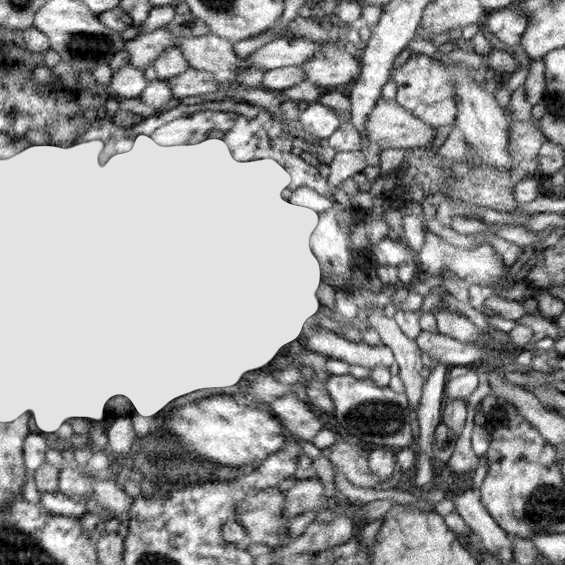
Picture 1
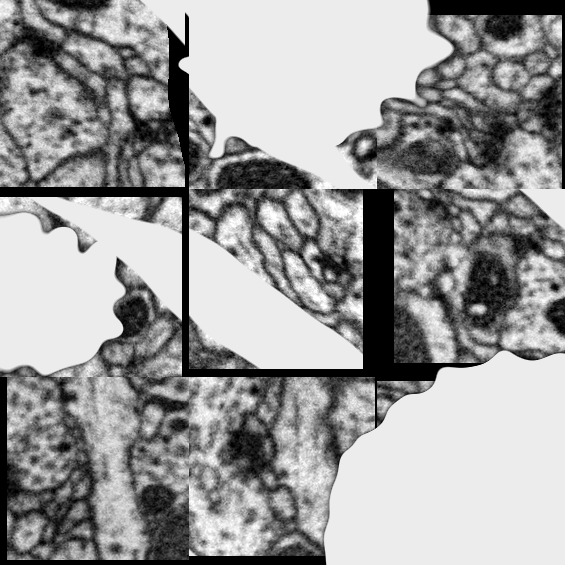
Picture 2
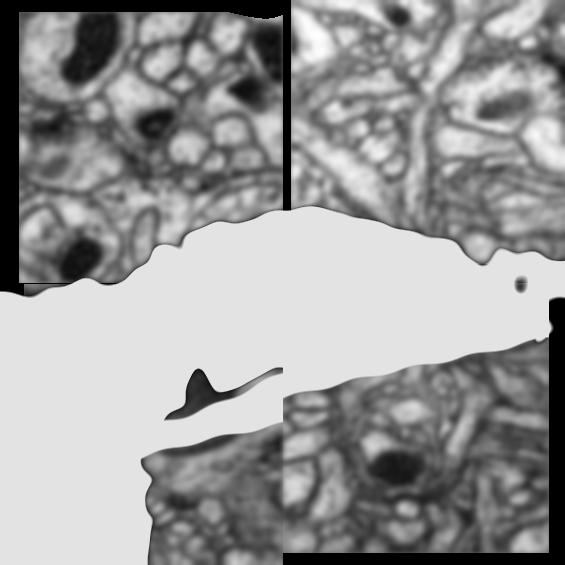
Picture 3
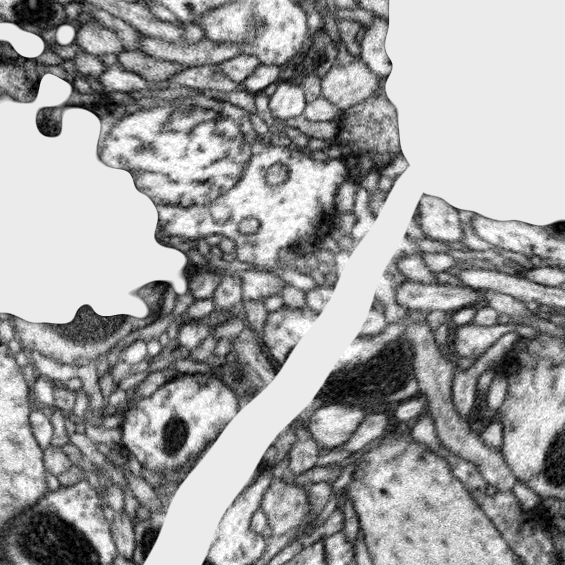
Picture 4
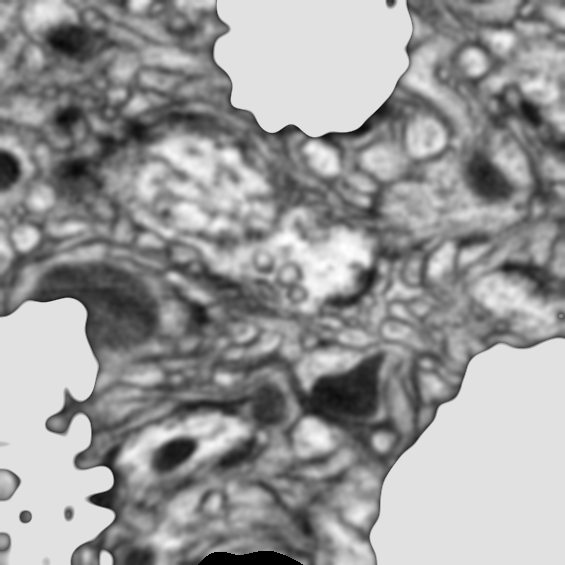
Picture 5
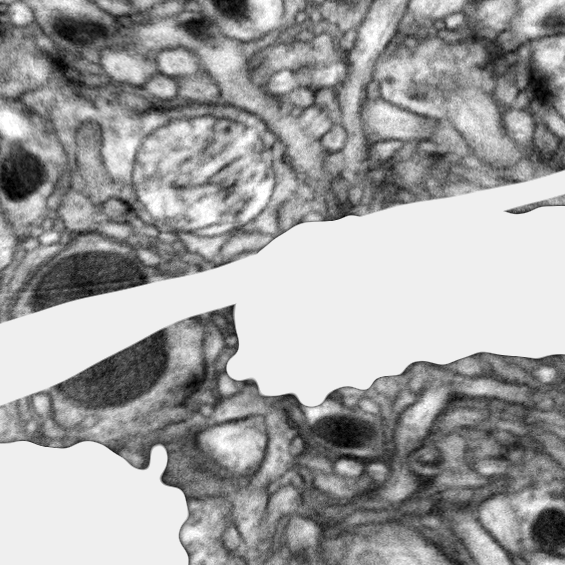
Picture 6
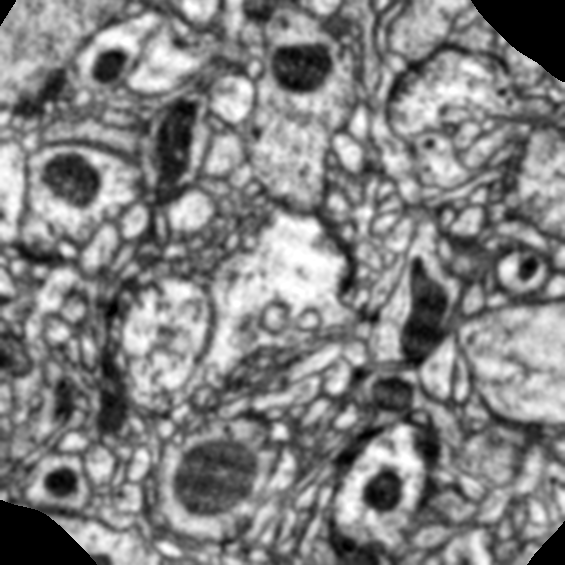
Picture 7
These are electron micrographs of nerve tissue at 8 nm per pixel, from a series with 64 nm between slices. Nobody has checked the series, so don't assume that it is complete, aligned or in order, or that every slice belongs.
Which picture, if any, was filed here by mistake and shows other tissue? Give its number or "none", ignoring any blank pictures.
2

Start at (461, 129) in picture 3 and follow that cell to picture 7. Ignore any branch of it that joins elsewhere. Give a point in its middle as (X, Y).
(228, 150)

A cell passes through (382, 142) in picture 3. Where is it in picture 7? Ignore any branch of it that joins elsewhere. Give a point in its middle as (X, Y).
(190, 212)

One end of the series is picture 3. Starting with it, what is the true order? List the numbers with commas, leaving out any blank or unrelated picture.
3, 6, 1, 4, 5, 7

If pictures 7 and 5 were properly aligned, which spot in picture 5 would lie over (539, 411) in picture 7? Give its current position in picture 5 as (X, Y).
(334, 557)

